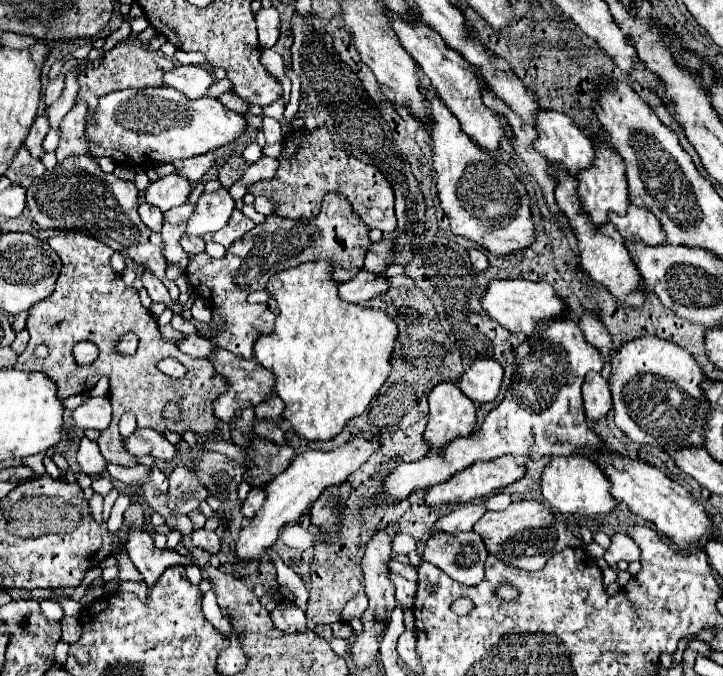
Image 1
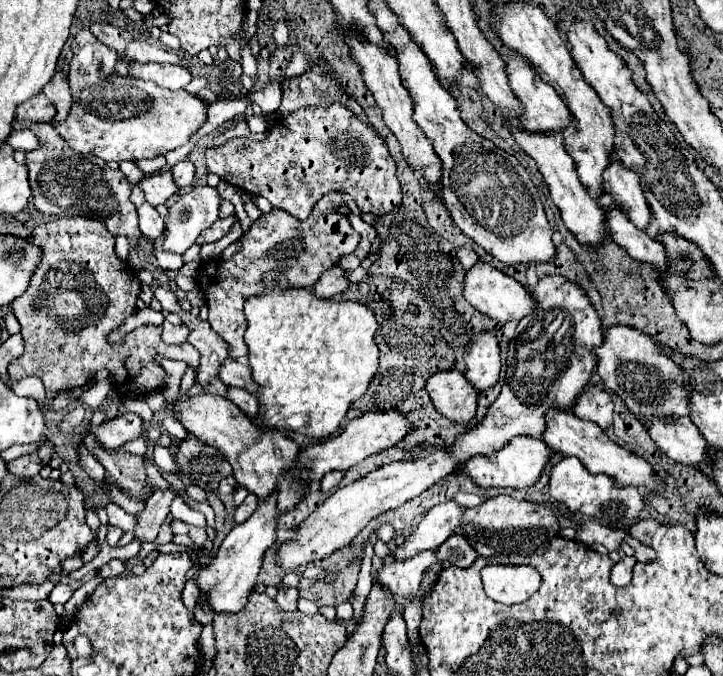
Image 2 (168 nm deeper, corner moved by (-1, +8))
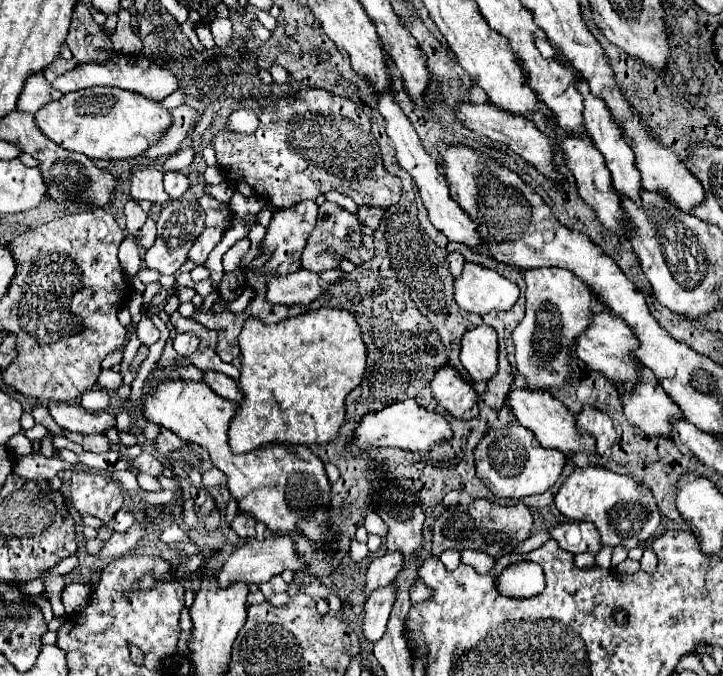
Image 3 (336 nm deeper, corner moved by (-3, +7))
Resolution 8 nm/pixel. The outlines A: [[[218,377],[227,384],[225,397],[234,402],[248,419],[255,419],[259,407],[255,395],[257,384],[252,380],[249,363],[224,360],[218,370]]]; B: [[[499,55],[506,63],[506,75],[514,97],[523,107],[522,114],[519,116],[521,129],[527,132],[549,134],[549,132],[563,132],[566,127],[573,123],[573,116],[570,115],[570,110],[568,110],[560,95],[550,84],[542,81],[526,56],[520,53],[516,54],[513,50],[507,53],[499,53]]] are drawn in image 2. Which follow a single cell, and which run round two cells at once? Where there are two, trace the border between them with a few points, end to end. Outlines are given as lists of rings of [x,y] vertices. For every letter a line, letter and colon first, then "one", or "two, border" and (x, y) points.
A: two, border (227, 386), (241, 387), (254, 394)
B: one

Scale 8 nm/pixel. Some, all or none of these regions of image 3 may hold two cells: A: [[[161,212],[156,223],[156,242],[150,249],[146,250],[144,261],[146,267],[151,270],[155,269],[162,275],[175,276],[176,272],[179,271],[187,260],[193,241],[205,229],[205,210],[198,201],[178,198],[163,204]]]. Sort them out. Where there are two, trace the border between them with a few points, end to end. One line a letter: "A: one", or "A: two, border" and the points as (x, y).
A: one

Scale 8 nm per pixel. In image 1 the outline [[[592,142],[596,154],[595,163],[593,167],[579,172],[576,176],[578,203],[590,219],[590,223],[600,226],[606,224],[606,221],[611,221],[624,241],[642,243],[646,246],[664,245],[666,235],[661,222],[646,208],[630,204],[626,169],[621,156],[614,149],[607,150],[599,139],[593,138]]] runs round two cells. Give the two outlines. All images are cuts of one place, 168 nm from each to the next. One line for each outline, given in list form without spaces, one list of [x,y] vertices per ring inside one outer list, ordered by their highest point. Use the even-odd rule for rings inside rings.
[[[593,138],[592,142],[596,154],[595,163],[593,163],[593,167],[587,171],[579,172],[576,176],[576,182],[578,182],[576,192],[578,203],[580,203],[584,214],[590,219],[590,223],[600,226],[609,221],[609,215],[612,213],[621,216],[627,213],[627,207],[630,206],[629,190],[625,174],[626,169],[621,156],[614,149],[607,150],[599,139]]]
[[[630,204],[624,216],[612,213],[609,221],[614,225],[616,232],[621,234],[624,241],[642,243],[646,246],[664,245],[665,231],[661,222],[646,208]]]

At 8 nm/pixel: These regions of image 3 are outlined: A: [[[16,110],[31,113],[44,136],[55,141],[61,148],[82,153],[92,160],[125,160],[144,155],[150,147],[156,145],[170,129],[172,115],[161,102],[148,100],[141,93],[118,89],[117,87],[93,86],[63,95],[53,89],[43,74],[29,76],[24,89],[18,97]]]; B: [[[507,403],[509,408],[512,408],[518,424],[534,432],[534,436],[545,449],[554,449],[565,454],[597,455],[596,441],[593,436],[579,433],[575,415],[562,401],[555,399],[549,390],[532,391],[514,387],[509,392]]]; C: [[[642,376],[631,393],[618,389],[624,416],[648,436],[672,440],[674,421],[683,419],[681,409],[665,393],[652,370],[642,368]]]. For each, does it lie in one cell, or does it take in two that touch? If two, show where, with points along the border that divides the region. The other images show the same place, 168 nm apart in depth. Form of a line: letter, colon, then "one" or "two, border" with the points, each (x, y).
A: two, border (63, 96), (48, 102), (34, 115)
B: one
C: one

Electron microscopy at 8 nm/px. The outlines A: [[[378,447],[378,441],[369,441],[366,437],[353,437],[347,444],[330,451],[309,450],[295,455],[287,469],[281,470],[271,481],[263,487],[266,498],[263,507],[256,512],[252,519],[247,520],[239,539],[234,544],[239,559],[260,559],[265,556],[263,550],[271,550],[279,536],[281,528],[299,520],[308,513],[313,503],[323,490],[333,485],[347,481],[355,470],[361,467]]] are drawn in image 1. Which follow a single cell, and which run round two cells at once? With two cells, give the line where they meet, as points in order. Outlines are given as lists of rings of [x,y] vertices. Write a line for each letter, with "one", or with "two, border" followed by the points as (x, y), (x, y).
A: one

